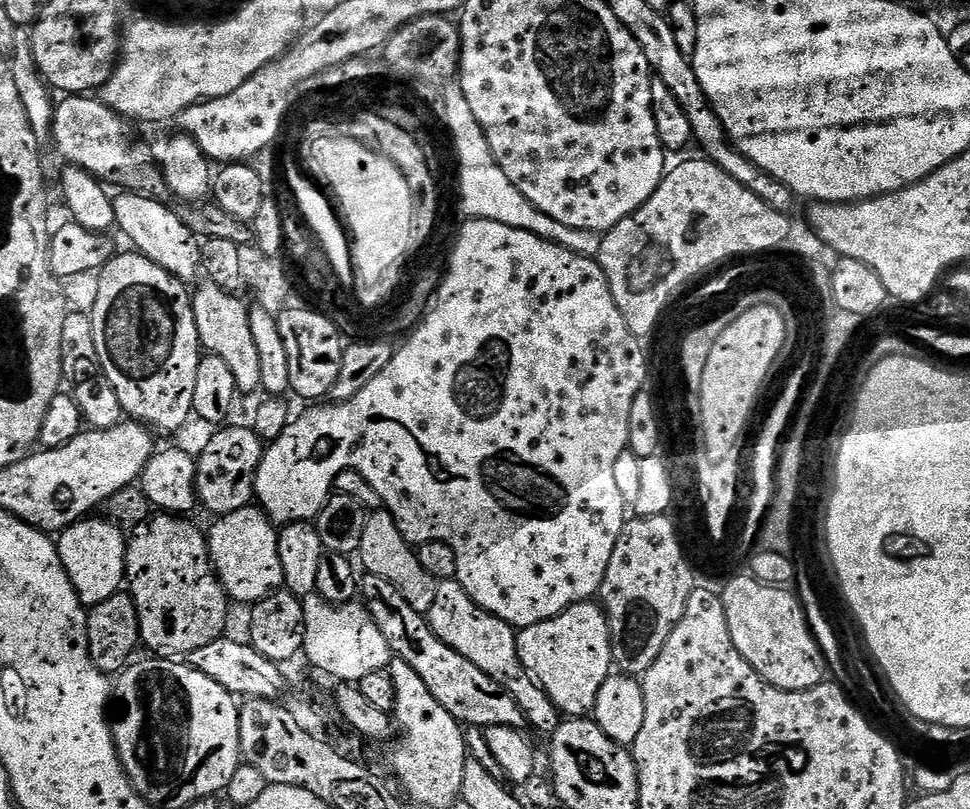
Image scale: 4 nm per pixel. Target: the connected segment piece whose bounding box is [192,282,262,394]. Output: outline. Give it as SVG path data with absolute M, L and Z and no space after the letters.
M204 282L200 289L192 292L192 309L194 322L198 326L198 338L201 349L207 355L222 358L226 366L234 374L237 393L261 391L262 362L258 359L258 350L254 343L254 334L250 334L249 305L240 301L241 297L234 292L222 290L222 286L214 286Z

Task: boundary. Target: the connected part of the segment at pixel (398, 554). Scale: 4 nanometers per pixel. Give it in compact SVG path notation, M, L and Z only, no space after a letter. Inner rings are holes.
M376 510L367 517L362 542L358 551L358 559L364 563L364 572L369 576L386 578L406 598L414 610L427 614L434 603L434 594L438 581L426 570L422 570L422 562L418 562L416 548L408 543L407 538L398 530L398 522L386 510Z

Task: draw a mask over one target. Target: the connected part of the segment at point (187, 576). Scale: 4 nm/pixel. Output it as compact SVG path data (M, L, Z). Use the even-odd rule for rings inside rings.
M156 514L149 519L147 524L140 524L131 533L128 541L128 553L126 554L126 588L134 598L134 606L138 610L138 626L140 627L140 643L146 649L149 648L151 655L156 658L186 658L194 650L201 646L210 646L210 642L221 639L225 635L224 627L228 624L228 607L230 601L227 592L220 585L219 578L212 566L212 559L208 553L208 537L205 529L191 524L188 518L180 514Z

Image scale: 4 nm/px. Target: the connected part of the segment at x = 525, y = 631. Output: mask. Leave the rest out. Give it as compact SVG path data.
M599 603L575 604L546 622L519 629L516 645L522 666L545 688L560 713L584 718L595 709L598 690L614 668L608 616Z

